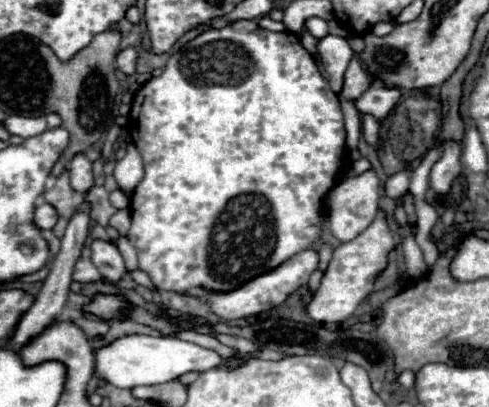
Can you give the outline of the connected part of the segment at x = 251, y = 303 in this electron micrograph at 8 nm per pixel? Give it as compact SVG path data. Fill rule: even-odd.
M313 248L305 250L305 252L299 252L297 256L293 256L291 260L287 260L285 264L281 264L279 268L275 268L273 272L269 274L263 274L247 284L243 284L239 290L233 290L233 292L207 292L207 302L211 304L211 310L225 318L225 320L233 320L233 318L247 318L247 316L253 316L253 314L259 314L261 312L261 306L281 306L289 294L293 294L295 290L299 290L301 286L307 284L309 276L317 270L317 262L319 262L319 256Z

